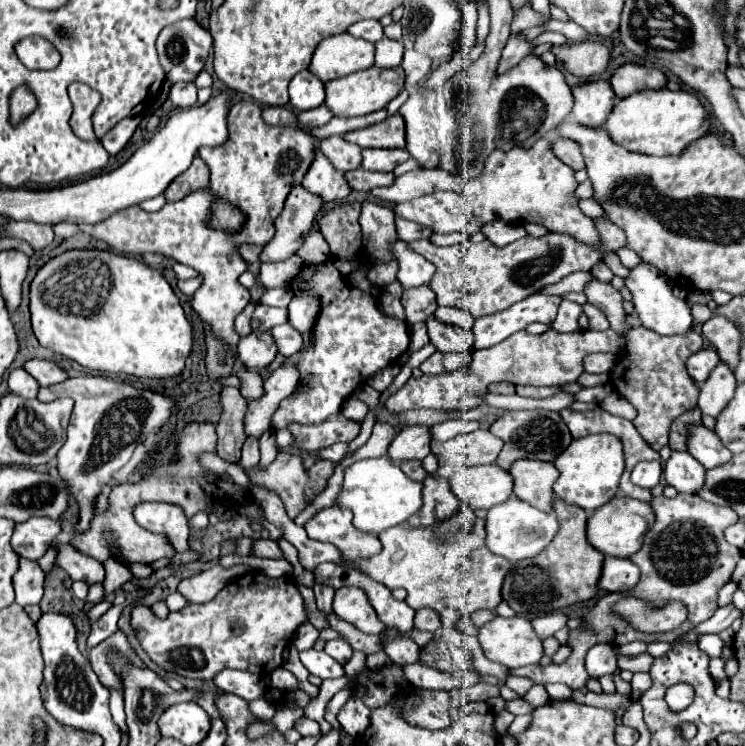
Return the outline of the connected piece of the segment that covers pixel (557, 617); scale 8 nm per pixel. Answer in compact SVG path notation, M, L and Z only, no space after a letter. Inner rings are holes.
M550 612L550 614L542 614L538 618L532 620L532 628L536 630L538 638L548 638L554 632L558 632L560 628L564 628L568 622L568 618L562 612Z

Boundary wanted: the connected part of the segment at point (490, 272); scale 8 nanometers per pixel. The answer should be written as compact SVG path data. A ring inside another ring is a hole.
M548 232L542 238L524 236L504 248L494 246L490 240L484 240L480 244L464 240L454 246L438 248L430 242L430 238L414 240L408 246L436 266L430 290L436 294L438 306L462 308L468 310L474 318L506 310L508 306L538 292L542 286L556 284L572 272L588 272L598 260L602 260L600 250L592 250L568 234L554 232Z

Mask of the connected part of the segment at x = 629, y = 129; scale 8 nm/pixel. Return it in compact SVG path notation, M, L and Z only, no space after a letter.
M662 88L662 90L642 90L624 100L618 100L618 104L614 106L612 114L606 120L604 130L614 142L632 152L666 156L666 154L682 154L688 148L688 144L708 134L710 122L706 108L702 106L696 94L686 90L672 92L668 88Z

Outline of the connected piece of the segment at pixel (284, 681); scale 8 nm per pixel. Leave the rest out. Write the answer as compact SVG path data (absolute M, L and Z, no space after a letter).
M282 666L278 667L276 670L269 675L270 686L273 688L291 691L298 689L298 681L296 677Z

